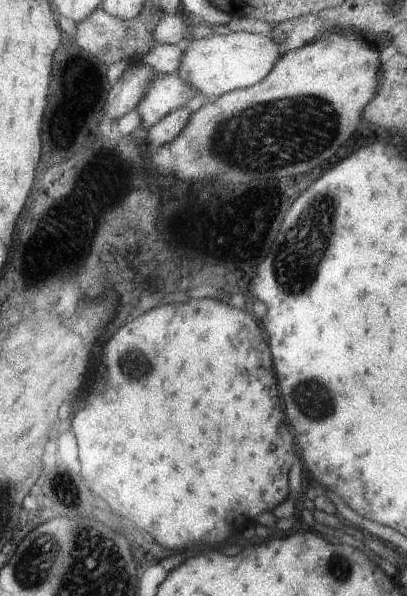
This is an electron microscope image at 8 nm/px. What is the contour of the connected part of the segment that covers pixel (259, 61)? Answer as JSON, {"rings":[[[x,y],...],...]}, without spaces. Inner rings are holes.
{"rings":[[[228,32],[227,34],[212,34],[208,37],[190,39],[182,44],[183,54],[176,74],[184,83],[195,88],[204,97],[209,100],[216,99],[232,90],[247,88],[262,81],[281,56],[278,53],[279,45],[278,42],[276,43],[264,34],[249,32]]]}

